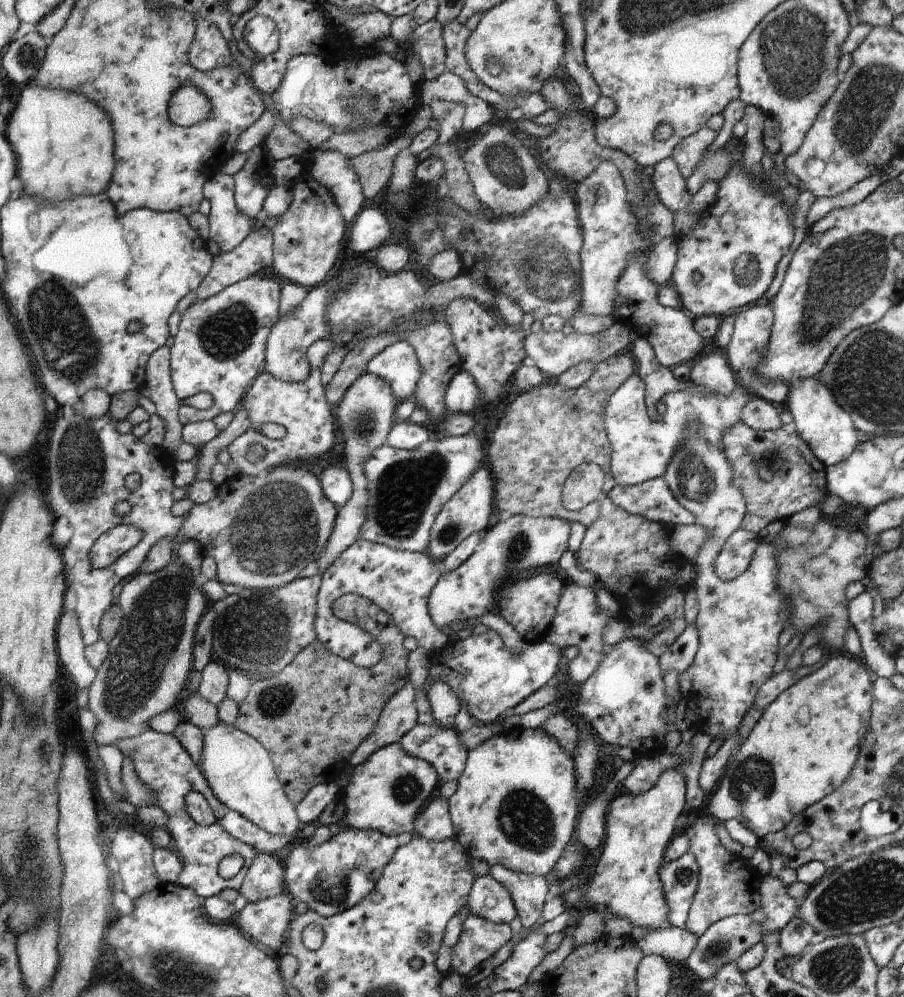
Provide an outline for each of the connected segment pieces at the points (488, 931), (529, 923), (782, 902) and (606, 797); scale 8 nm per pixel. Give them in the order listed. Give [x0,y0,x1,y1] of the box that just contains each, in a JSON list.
[[451,914,513,978],[489,865,550,929],[759,875,797,932],[576,760,635,855]]

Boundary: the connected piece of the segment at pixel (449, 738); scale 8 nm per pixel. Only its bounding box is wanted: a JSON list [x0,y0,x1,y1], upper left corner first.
[399,723,468,782]

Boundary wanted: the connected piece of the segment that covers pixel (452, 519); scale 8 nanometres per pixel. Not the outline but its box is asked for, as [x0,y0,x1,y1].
[426,467,494,563]

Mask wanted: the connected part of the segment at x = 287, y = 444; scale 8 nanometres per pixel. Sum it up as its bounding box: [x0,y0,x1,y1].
[226,339,333,477]

